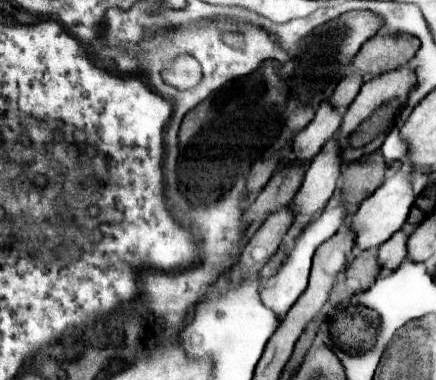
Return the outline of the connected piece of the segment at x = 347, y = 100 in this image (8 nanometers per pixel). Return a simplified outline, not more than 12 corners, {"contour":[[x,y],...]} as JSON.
{"contour":[[362,77],[342,78],[331,95],[334,107],[348,107]]}

